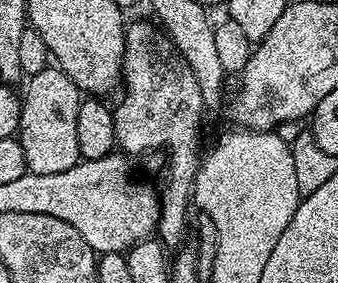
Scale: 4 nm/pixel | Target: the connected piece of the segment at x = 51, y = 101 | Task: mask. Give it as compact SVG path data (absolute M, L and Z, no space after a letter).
M49 67L38 71L38 75L27 78L22 89L22 115L20 116L20 132L18 139L22 143L22 151L26 151L28 172L34 175L58 175L62 171L70 171L80 162L78 151L78 107L82 100L79 87L58 67Z

